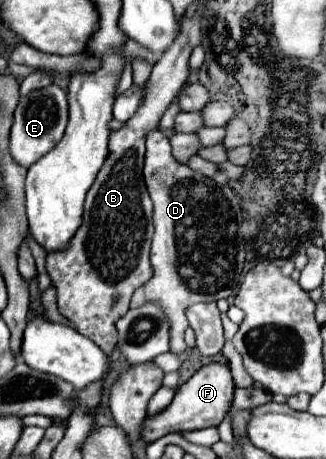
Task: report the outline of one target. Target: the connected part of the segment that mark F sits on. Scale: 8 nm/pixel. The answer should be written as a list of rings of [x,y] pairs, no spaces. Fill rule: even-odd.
[[[218,363],[204,365],[184,385],[178,387],[172,403],[164,411],[160,411],[156,415],[148,415],[144,419],[144,423],[140,427],[140,439],[146,443],[152,443],[168,433],[186,433],[186,431],[216,427],[222,423],[224,415],[230,409],[232,393],[234,393],[234,383],[232,383],[228,365],[218,365]]]

